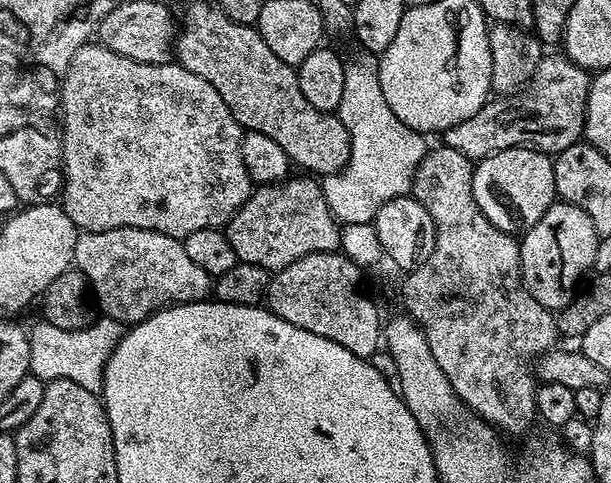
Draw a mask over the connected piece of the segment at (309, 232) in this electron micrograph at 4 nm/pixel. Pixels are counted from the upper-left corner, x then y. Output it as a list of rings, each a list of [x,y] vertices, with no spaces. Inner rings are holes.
[[[288,177],[277,183],[256,186],[249,198],[241,205],[241,209],[237,209],[237,213],[228,221],[225,230],[229,237],[229,245],[233,245],[233,253],[238,262],[261,265],[261,269],[274,273],[285,269],[285,265],[293,265],[293,261],[309,253],[340,250],[341,227],[330,212],[329,205],[326,204],[320,184],[314,178],[303,178],[307,179]]]

